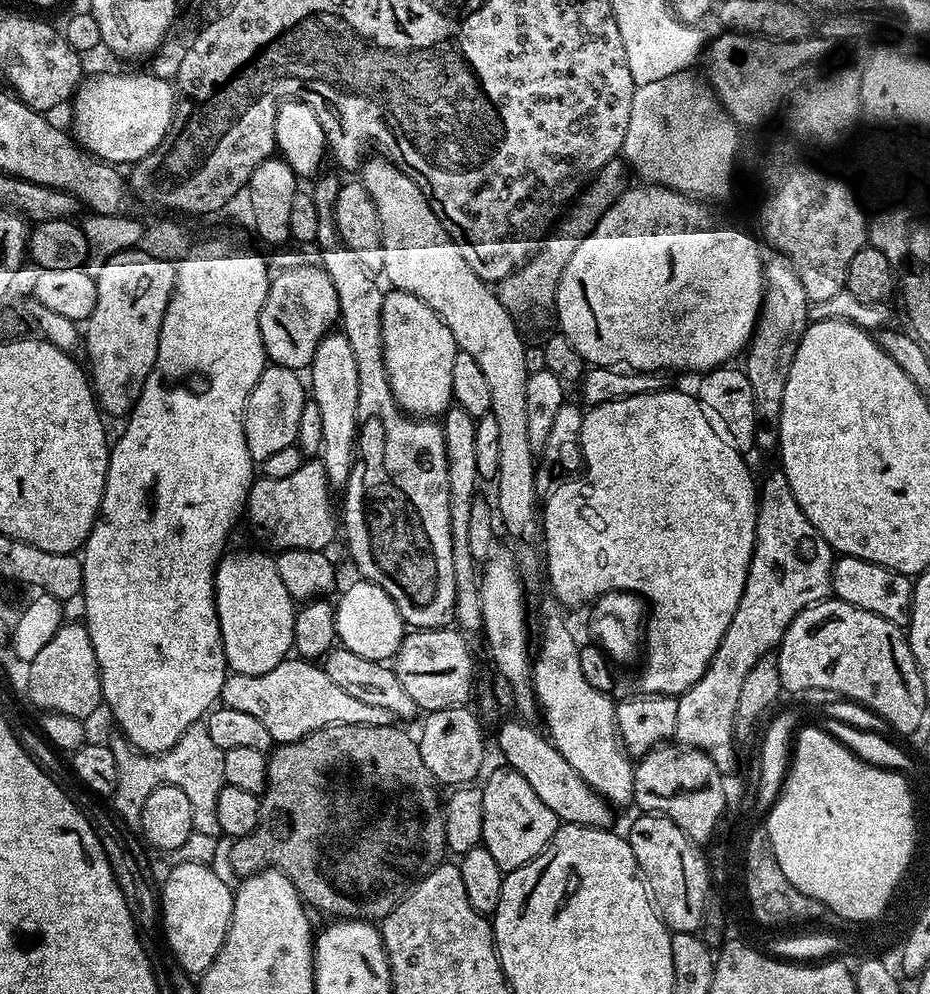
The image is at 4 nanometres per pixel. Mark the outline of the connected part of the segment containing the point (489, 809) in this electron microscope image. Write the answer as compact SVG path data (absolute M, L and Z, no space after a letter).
M500 766L482 787L482 847L490 850L494 862L507 874L530 862L552 841L558 821L554 810L534 794L530 782L512 768Z

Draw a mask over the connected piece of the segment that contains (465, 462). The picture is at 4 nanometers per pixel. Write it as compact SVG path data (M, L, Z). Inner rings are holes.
M452 406L442 417L444 430L444 453L447 456L447 478L450 482L450 526L451 550L454 555L454 580L455 580L455 610L453 612L457 627L466 634L479 633L483 629L480 585L478 581L478 566L470 551L470 537L467 529L470 527L470 507L477 497L476 484L479 483L477 466L475 465L474 430L476 429L475 417L461 408Z

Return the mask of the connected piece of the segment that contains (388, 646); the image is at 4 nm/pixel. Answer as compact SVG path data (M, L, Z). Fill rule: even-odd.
M363 578L356 581L335 601L336 638L346 650L354 650L354 654L362 654L367 660L388 662L399 650L406 635L406 625L398 606L394 606L394 598L382 590L374 582Z

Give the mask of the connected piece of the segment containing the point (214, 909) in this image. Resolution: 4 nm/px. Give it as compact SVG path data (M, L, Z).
M182 861L173 863L168 877L164 880L164 888L159 889L160 916L162 917L162 932L176 955L176 960L181 969L189 974L202 974L212 965L218 950L222 950L222 942L228 933L228 927L232 921L232 897L233 885L228 885L218 873L215 867L199 864L198 862Z

